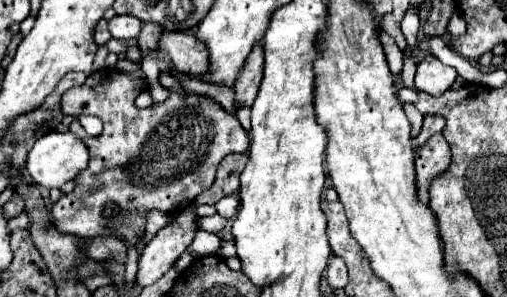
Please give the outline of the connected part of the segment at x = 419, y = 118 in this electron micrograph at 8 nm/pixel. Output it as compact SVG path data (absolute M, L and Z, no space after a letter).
M405 104L405 106L403 106L403 110L405 110L405 114L407 114L407 118L409 118L411 126L413 126L411 136L413 136L413 138L417 138L417 134L421 132L421 126L423 126L423 114L421 114L413 104Z

